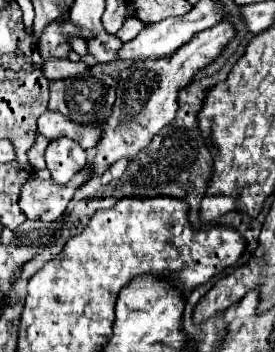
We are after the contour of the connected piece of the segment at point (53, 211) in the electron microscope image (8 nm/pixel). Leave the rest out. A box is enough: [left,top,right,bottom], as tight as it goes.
[20,169,92,221]

